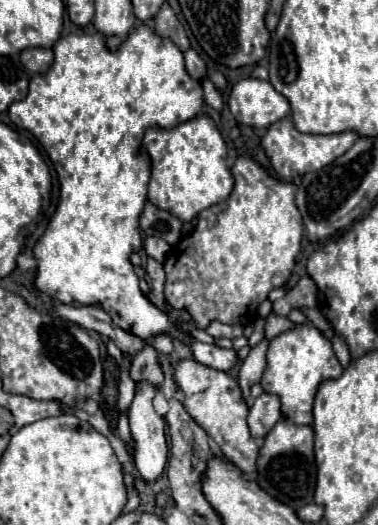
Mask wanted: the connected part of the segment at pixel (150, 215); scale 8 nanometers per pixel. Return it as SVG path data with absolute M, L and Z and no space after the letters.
M153 203L145 205L145 211L139 219L139 227L145 235L157 235L169 245L175 245L181 239L181 225L183 223L175 215L155 207Z

